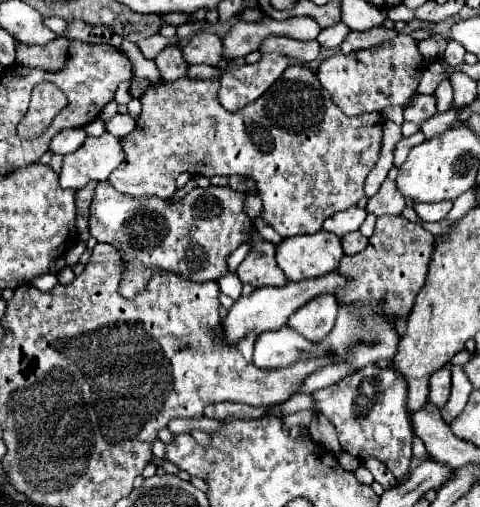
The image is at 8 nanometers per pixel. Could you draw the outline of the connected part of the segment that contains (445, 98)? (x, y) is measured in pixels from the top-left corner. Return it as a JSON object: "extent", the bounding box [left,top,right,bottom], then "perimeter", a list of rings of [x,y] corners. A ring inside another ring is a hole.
{"extent":[433,81,453,113],"perimeter":[[[443,81],[443,83],[437,87],[437,91],[435,91],[433,95],[435,95],[435,99],[437,99],[437,113],[445,113],[447,109],[453,107],[453,103],[451,103],[453,87],[451,87],[449,81]]]}

